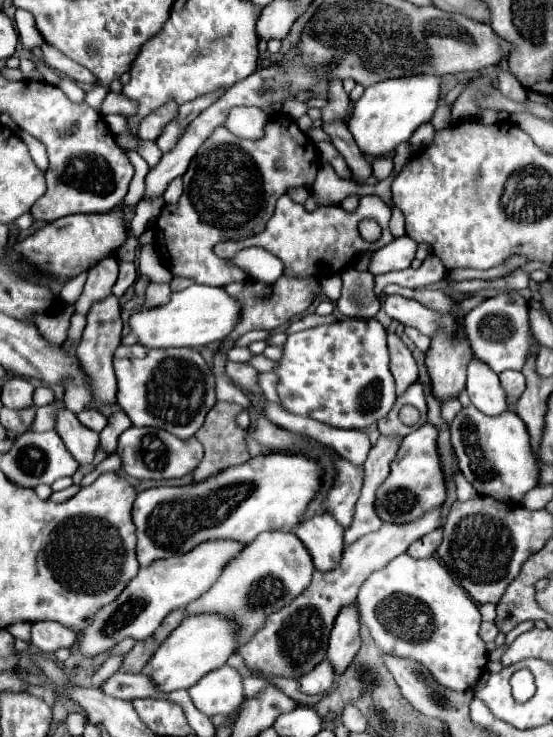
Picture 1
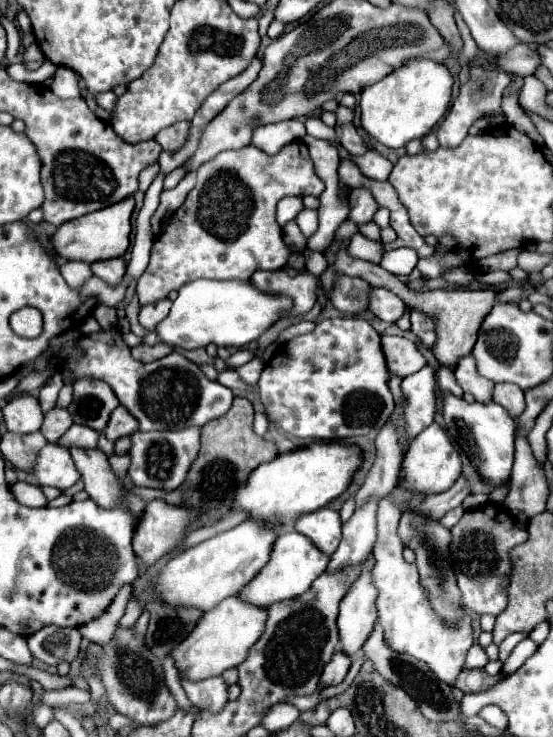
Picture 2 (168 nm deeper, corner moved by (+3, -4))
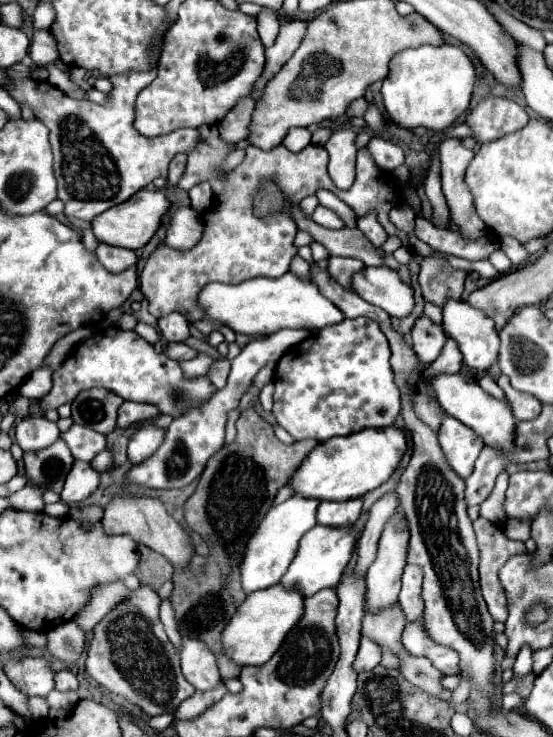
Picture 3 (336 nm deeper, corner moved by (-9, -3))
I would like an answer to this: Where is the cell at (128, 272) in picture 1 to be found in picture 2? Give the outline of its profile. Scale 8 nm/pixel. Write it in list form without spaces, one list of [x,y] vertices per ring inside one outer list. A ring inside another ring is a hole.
[[[114,258],[114,260],[100,260],[100,262],[94,262],[92,266],[92,272],[102,278],[104,282],[108,284],[118,284],[120,278],[124,276],[126,272],[126,264],[122,258]]]

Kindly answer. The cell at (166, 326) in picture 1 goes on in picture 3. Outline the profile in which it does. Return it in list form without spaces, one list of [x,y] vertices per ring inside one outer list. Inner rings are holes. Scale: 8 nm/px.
[[[292,273],[282,277],[254,277],[242,283],[208,283],[200,289],[196,299],[198,309],[204,311],[202,319],[230,327],[234,333],[246,337],[268,337],[284,327],[288,329],[320,329],[344,319],[340,309],[320,295],[312,281],[302,281]]]

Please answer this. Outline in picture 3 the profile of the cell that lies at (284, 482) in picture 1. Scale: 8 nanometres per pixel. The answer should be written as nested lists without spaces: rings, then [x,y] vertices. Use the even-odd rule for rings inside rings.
[[[364,429],[352,437],[332,437],[310,451],[310,455],[290,475],[288,487],[302,497],[320,501],[348,501],[382,485],[406,451],[406,435],[396,429]]]

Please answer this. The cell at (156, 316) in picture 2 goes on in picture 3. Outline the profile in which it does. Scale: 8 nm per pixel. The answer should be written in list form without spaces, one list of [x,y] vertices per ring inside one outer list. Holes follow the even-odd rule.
[[[178,311],[160,317],[158,319],[158,329],[160,329],[160,333],[166,341],[184,341],[190,335],[188,319]]]

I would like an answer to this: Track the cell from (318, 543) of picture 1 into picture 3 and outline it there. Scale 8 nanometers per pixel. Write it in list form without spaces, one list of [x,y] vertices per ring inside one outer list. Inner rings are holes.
[[[348,499],[348,501],[322,501],[316,513],[320,525],[328,527],[348,527],[354,525],[362,511],[362,499]]]

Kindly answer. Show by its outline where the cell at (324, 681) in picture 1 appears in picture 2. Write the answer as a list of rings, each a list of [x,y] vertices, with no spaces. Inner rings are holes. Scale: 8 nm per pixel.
[[[338,650],[338,652],[334,654],[334,658],[324,666],[324,672],[322,672],[322,678],[320,678],[320,680],[322,680],[326,686],[336,686],[336,684],[340,684],[340,682],[344,680],[344,676],[346,676],[350,664],[352,664],[352,658],[346,656],[342,650]]]

